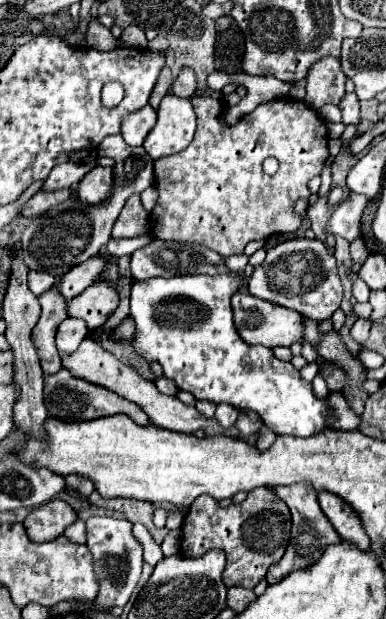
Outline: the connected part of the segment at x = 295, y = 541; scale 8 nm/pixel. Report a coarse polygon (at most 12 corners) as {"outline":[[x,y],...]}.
{"outline":[[312,484],[274,488],[292,512],[292,536],[270,584],[310,568],[342,542]]}

